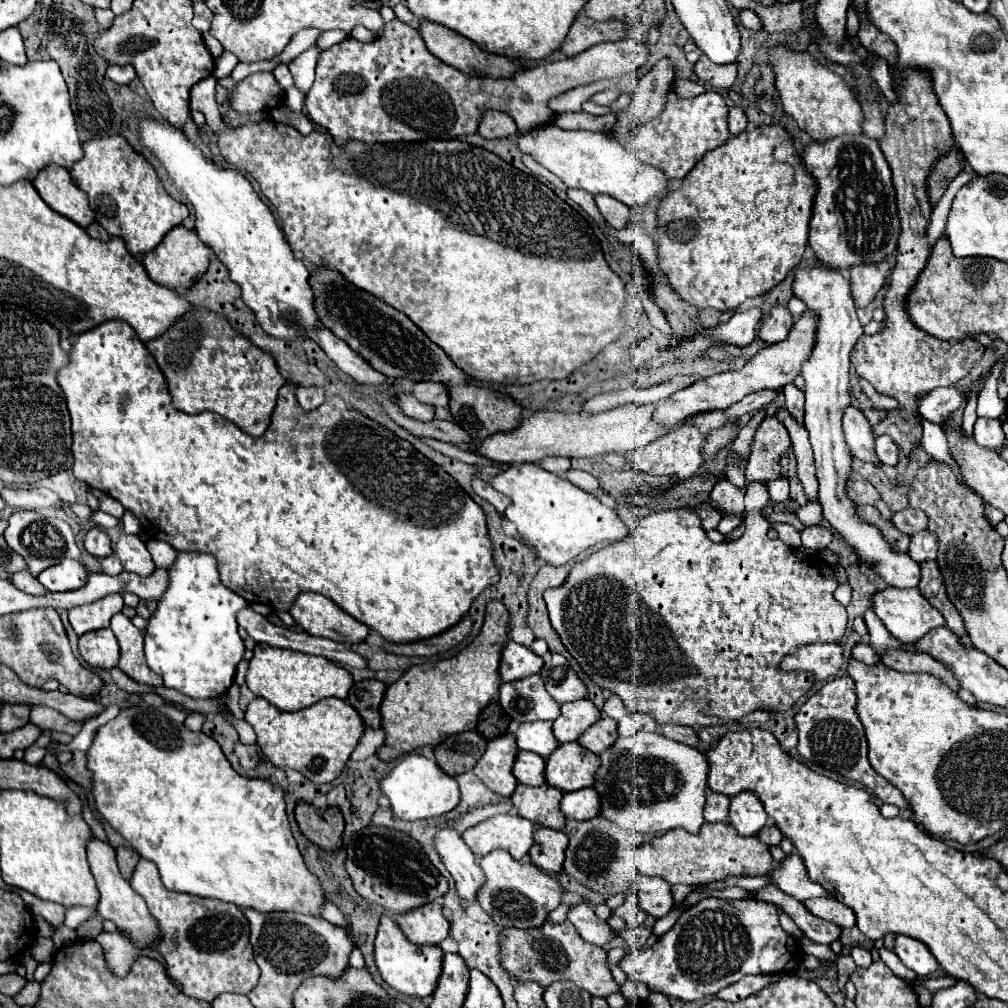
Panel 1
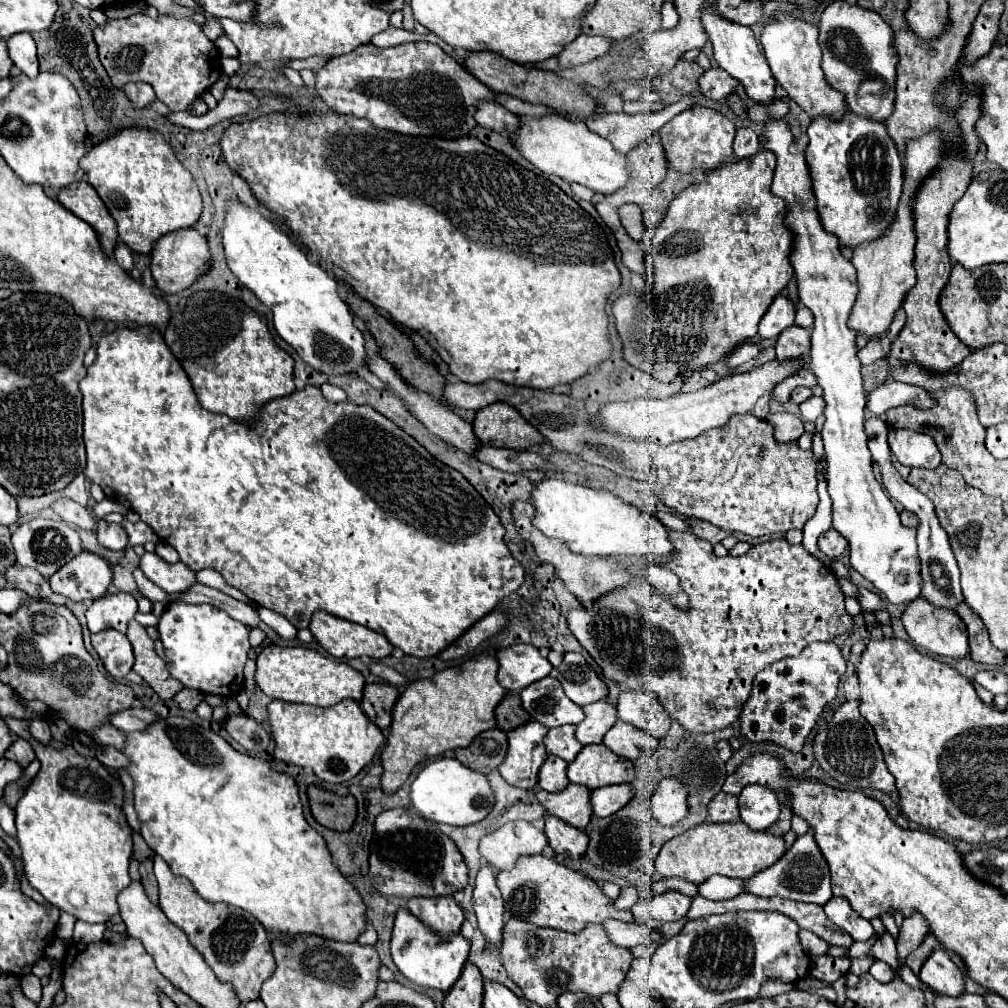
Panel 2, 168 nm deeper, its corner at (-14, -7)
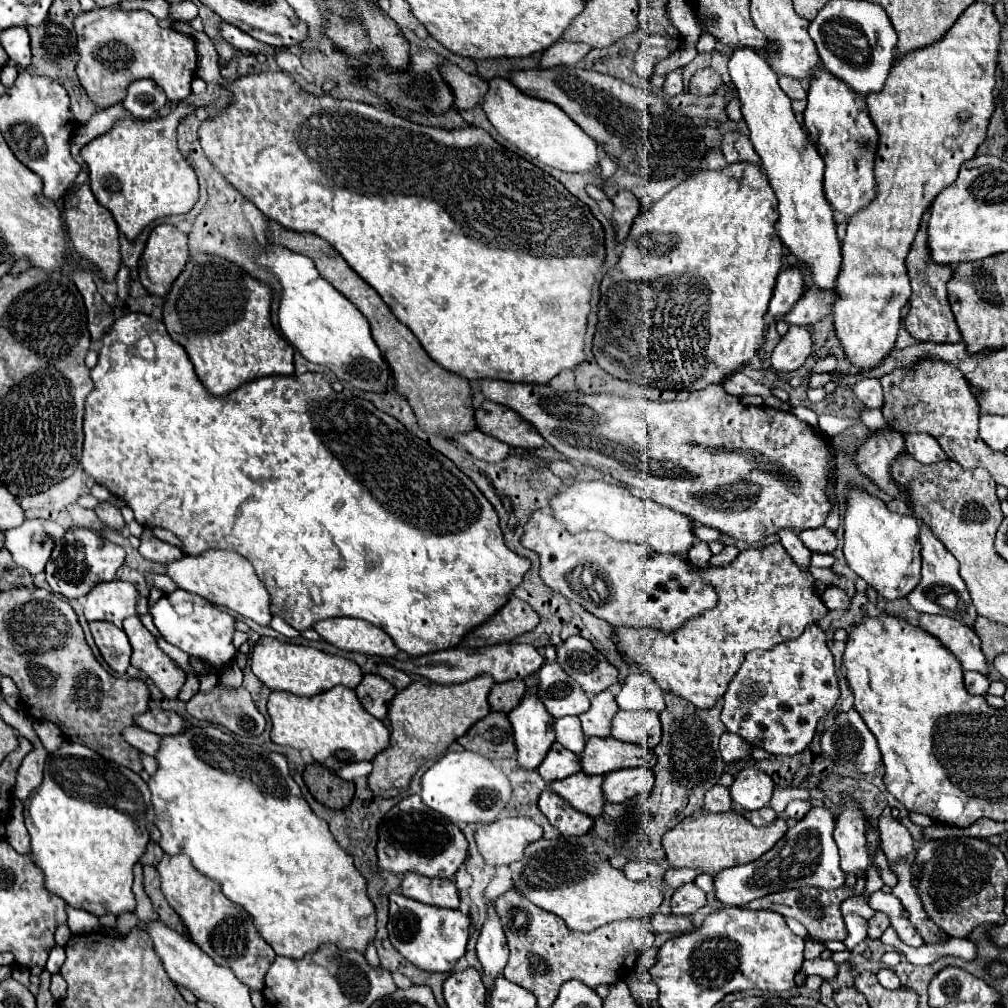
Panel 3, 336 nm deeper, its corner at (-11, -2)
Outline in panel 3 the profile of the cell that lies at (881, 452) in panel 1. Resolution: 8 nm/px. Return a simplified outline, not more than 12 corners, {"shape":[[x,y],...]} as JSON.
{"shape":[[905,434],[905,454],[935,464],[947,458],[931,434]]}

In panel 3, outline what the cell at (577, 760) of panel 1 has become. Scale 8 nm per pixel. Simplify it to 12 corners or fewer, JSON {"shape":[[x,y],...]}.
{"shape":[[589,738],[579,762],[585,774],[653,768],[643,746]]}

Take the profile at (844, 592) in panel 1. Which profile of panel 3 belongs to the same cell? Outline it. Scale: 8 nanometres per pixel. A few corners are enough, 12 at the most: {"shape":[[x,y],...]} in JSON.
{"shape":[[827,586],[821,598],[829,610],[849,610],[849,594]]}

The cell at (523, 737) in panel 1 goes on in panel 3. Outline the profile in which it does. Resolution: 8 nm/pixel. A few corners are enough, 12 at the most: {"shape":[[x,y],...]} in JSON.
{"shape":[[577,716],[557,718],[555,738],[567,750],[581,754],[585,734]]}

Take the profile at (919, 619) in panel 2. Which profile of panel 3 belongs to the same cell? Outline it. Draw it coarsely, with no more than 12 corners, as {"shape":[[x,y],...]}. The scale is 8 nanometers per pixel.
{"shape":[[919,614],[935,636],[963,666],[987,674],[979,638],[947,616]]}

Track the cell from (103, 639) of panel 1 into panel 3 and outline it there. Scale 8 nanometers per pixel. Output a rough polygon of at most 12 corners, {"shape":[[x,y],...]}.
{"shape":[[111,622],[89,628],[109,668],[125,674],[131,644]]}

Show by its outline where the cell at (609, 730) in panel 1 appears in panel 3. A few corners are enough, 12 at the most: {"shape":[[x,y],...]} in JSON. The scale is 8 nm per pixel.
{"shape":[[619,710],[611,736],[653,750],[661,742],[659,716]]}

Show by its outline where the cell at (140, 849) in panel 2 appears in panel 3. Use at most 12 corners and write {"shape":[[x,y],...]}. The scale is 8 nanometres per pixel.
{"shape":[[151,840],[147,844],[145,854],[139,862],[153,864],[163,856],[163,850],[159,848],[157,842]]}

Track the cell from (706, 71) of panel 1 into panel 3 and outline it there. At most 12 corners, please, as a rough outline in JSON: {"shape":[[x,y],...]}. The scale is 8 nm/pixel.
{"shape":[[713,68],[693,74],[691,94],[715,94],[723,80]]}

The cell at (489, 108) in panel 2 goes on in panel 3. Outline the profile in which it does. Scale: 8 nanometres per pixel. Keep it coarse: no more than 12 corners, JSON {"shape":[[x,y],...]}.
{"shape":[[447,62],[443,78],[459,110],[483,104],[489,86]]}

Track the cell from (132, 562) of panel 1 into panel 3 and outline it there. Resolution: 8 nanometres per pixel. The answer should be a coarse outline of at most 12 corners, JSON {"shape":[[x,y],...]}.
{"shape":[[229,550],[165,564],[177,588],[267,626],[269,594]]}

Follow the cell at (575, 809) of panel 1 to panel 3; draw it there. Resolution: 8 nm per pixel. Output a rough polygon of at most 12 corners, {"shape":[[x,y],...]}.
{"shape":[[625,768],[605,776],[609,804],[645,796],[653,770]]}

